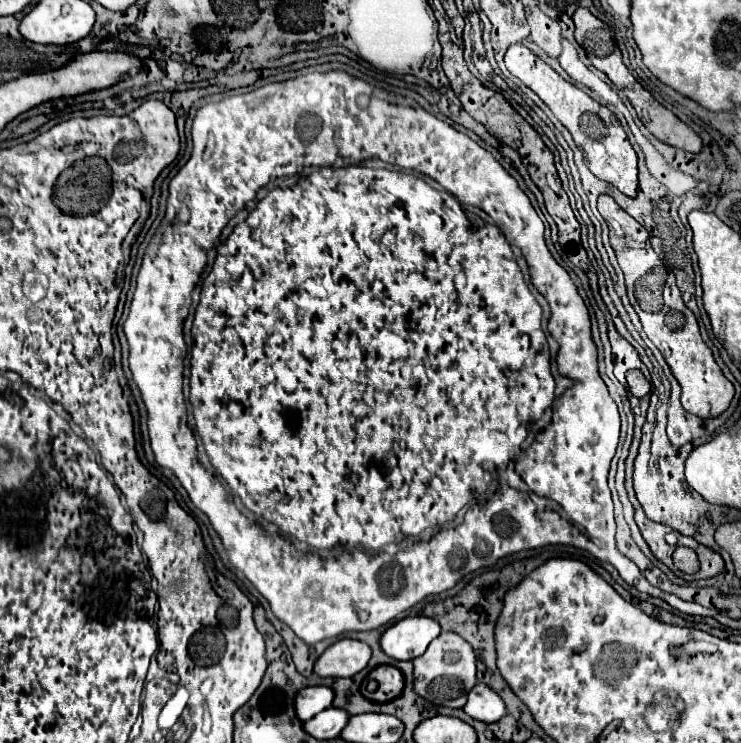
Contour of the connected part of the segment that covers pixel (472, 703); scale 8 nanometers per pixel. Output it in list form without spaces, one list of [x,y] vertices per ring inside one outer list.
[[[476,684],[468,692],[468,702],[464,706],[464,712],[474,720],[490,724],[502,720],[508,714],[508,710],[504,708],[504,700],[500,700],[500,696],[496,696],[496,692],[492,692],[492,688],[488,688],[486,684]]]

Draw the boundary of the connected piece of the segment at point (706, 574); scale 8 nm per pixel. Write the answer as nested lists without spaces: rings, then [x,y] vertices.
[[[698,544],[698,554],[700,554],[700,562],[702,562],[702,572],[698,572],[696,576],[688,576],[688,580],[702,580],[702,578],[712,578],[716,574],[720,574],[724,570],[724,560],[718,552],[706,548],[706,546],[700,546]]]

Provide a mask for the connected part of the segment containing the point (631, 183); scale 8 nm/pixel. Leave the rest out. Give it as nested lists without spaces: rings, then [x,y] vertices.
[[[514,44],[508,48],[504,56],[506,68],[522,80],[528,88],[532,88],[540,100],[552,110],[552,114],[568,128],[572,134],[576,146],[584,152],[586,164],[594,176],[600,180],[606,180],[608,184],[616,186],[626,196],[636,196],[638,188],[638,156],[628,142],[628,136],[620,124],[620,120],[602,104],[592,100],[588,94],[584,94],[580,88],[564,80],[558,72],[554,72],[542,58],[538,58],[532,50],[528,50],[524,44]]]

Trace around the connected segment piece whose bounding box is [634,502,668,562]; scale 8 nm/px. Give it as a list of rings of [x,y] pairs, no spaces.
[[[634,502],[634,510],[636,510],[636,516],[634,516],[634,518],[636,518],[636,524],[638,524],[638,528],[640,528],[646,544],[650,546],[652,554],[654,554],[658,560],[664,562],[664,544],[666,544],[664,536],[668,534],[668,526],[656,524],[656,522],[648,520],[648,516],[644,516],[644,510],[640,508],[638,502]]]

